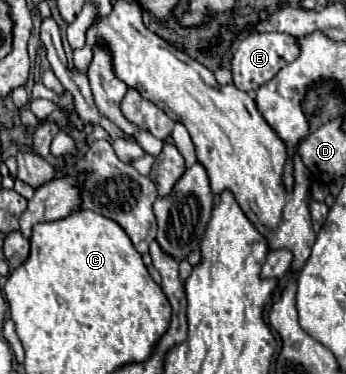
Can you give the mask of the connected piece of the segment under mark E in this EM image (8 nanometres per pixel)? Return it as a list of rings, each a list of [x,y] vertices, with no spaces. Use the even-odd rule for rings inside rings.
[[[250,33],[240,41],[240,45],[238,45],[238,49],[236,49],[234,57],[232,57],[234,85],[240,91],[256,93],[282,67],[296,61],[298,55],[300,55],[300,45],[298,45],[298,39],[292,37],[292,35],[286,35],[286,33]]]

